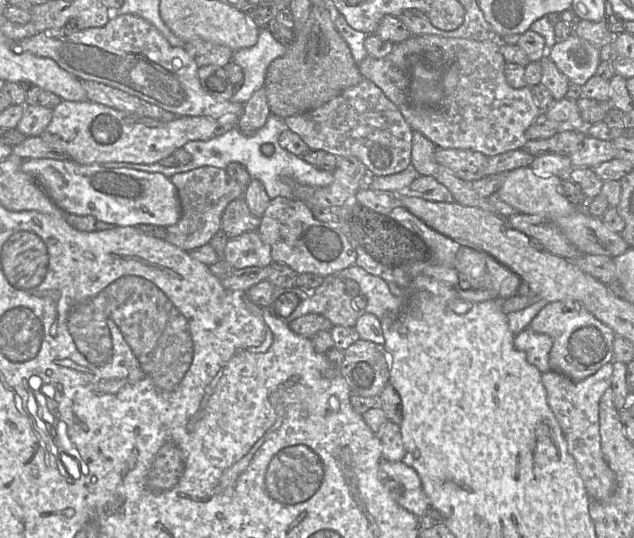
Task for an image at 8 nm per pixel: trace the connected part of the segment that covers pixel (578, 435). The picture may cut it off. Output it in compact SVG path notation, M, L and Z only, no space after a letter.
M609 362L594 374L582 381L573 381L563 374L548 371L541 375L541 380L547 394L547 403L554 413L567 442L568 451L576 462L578 472L583 480L590 500L604 500L610 497L616 489L616 478L604 459L601 450L601 435L599 421L599 402L606 389L611 387L613 363Z

